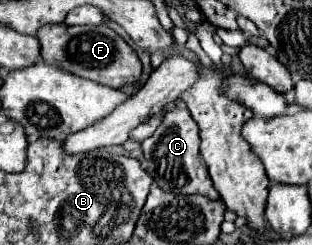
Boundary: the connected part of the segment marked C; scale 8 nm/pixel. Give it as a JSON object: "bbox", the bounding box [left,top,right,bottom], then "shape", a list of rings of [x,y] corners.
{"bbox":[142,109,220,201],"shape":[[[172,109],[170,113],[164,115],[162,125],[154,131],[152,137],[142,141],[142,151],[144,159],[148,161],[146,171],[154,179],[154,183],[164,189],[174,193],[174,189],[182,195],[204,195],[212,201],[220,201],[220,195],[214,191],[206,163],[200,155],[200,137],[198,137],[198,125],[192,119],[188,109]]]}

